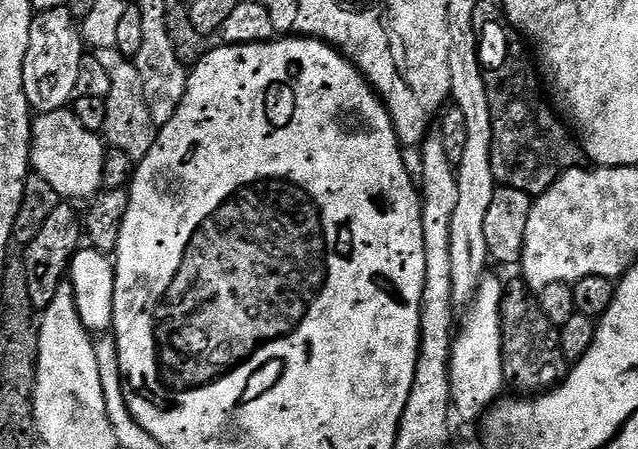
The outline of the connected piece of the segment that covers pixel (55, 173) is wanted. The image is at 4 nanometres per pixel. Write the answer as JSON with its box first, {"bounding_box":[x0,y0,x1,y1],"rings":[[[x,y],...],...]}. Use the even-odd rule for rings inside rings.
{"bounding_box":[30,108,107,202],"rings":[[[61,108],[33,117],[30,126],[30,166],[33,175],[44,178],[66,202],[89,201],[102,188],[107,145],[97,132],[84,130],[73,111]]]}

